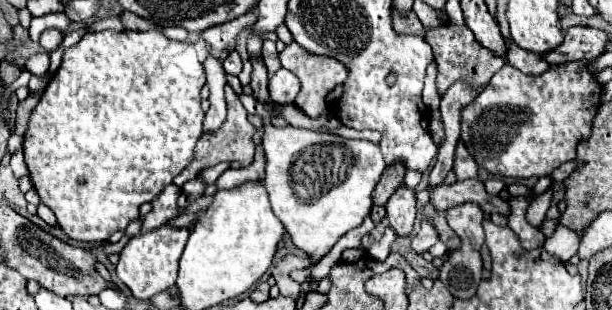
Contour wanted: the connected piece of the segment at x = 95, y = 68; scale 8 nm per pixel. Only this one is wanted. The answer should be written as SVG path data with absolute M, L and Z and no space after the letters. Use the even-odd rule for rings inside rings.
M147 29L147 31L101 31L101 33L87 33L77 45L69 47L63 51L63 59L55 75L51 77L49 85L45 87L37 107L31 111L27 133L23 137L23 153L25 153L25 163L29 169L31 183L41 199L43 205L47 205L55 217L59 227L67 233L67 237L75 241L85 241L85 243L103 243L109 241L109 237L115 231L125 231L125 227L131 221L141 219L139 207L143 203L151 203L165 185L177 177L193 159L193 149L195 143L201 137L201 125L203 125L203 109L201 109L201 89L205 85L205 57L209 55L209 47L203 39L195 39L191 43L187 41L173 41L167 39L161 31L157 29Z

